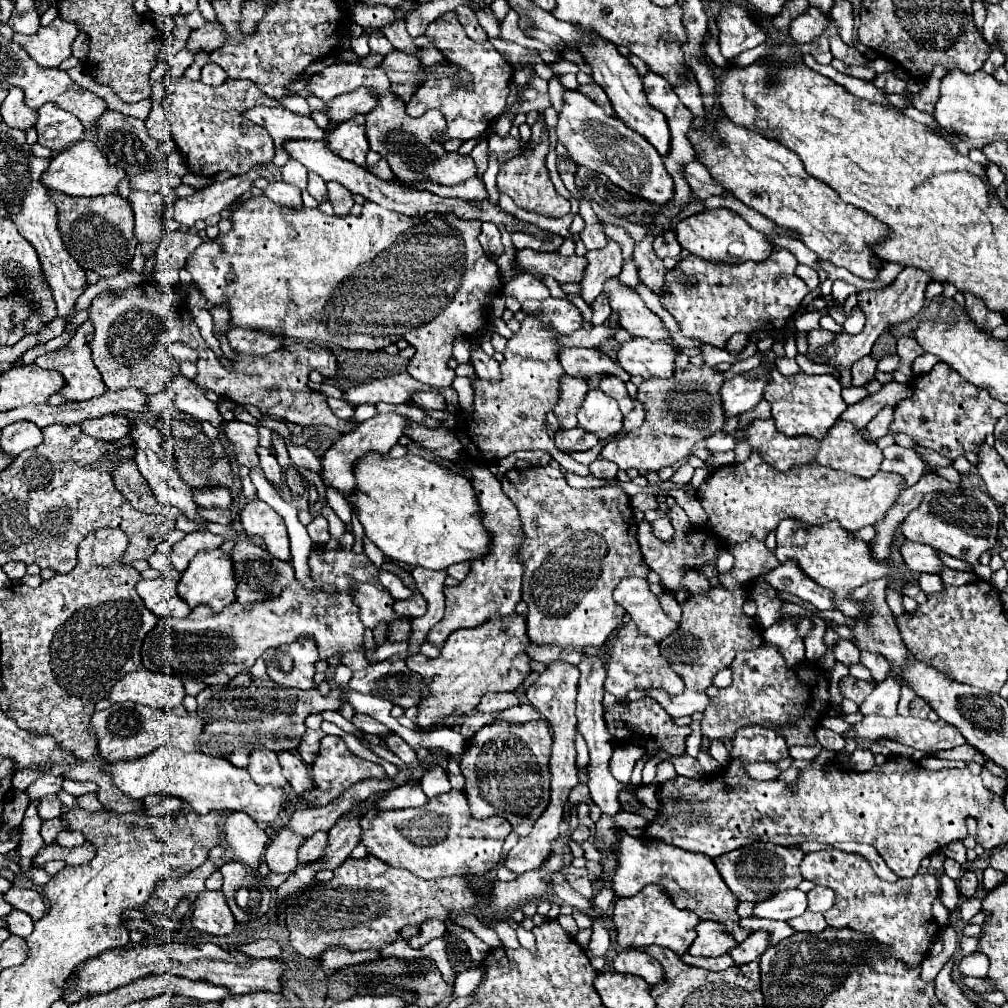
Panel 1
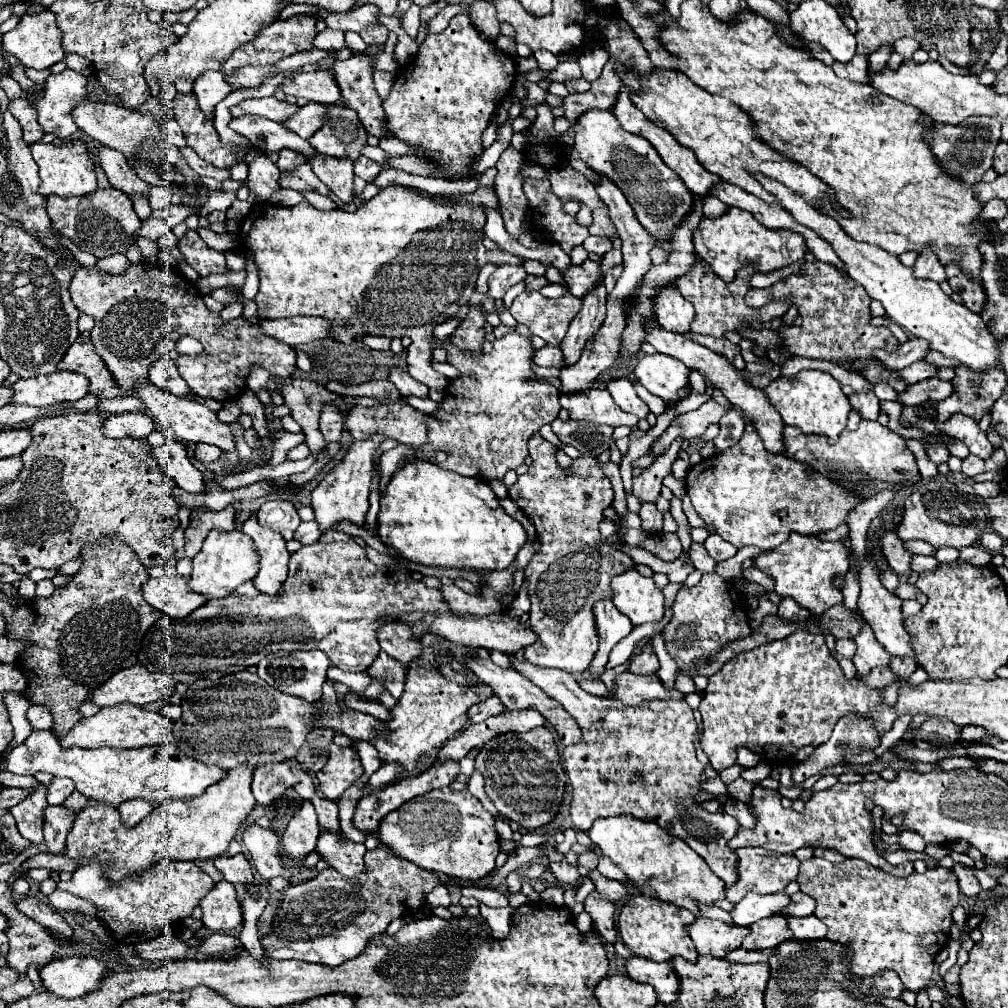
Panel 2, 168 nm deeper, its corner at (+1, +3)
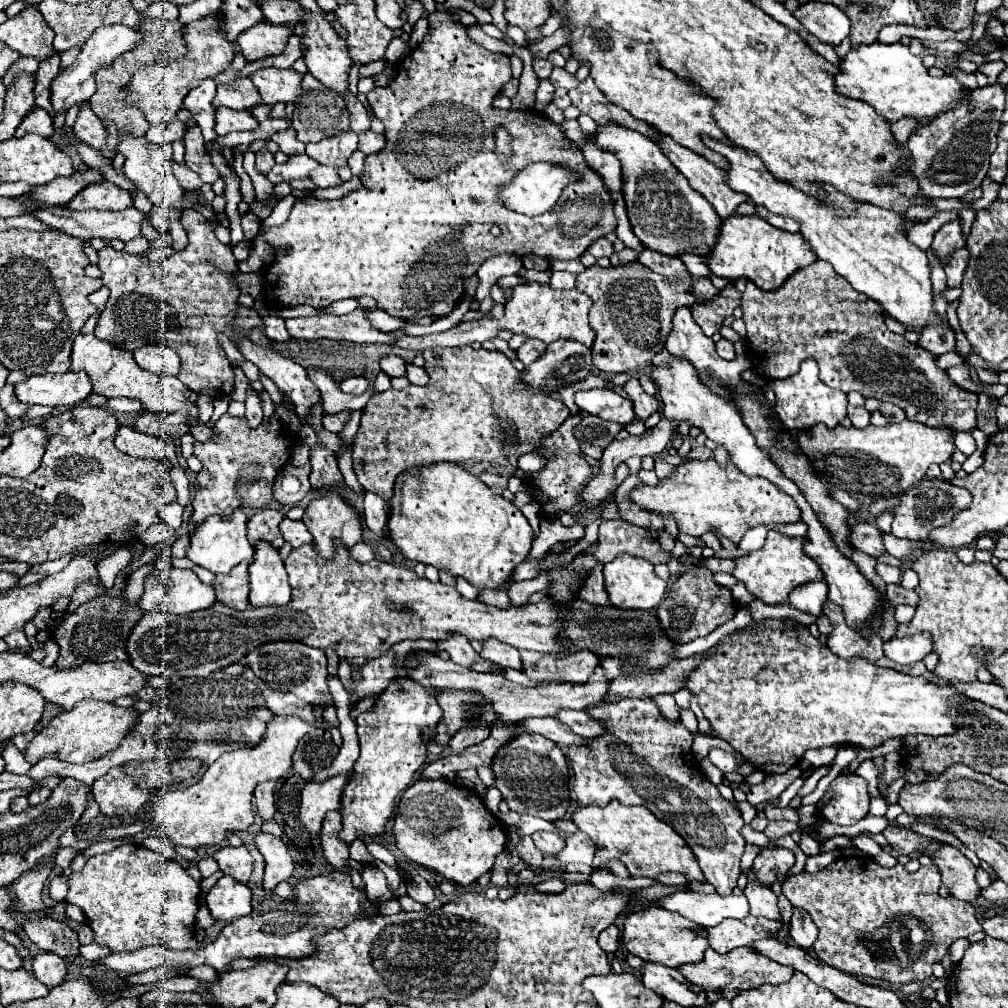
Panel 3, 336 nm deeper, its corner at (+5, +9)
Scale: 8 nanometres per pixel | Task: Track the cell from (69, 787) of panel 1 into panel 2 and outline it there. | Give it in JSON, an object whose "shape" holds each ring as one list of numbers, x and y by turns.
{"shape":[[52,778,52,782,46,786,46,798,48,804,62,804,72,792,74,792,74,782,68,778]]}

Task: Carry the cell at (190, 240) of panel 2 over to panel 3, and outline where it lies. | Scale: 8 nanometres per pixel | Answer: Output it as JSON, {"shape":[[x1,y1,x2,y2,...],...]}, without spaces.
{"shape":[[184,210,180,222,188,234,188,246,178,254,164,258,160,264,140,254,116,252,110,246,98,252,100,258,98,268,102,272,100,280,104,286,108,286,110,298,98,318,94,336,114,346,120,346,126,352,134,352,136,348,140,348,140,344,150,344,156,336,156,340,164,340,166,346,170,346,180,354,182,368,178,378,190,390,198,394,206,394,210,398,226,398,234,392,234,368,228,362,222,344,218,342,218,334,226,334,232,342,236,338,236,332,232,332,232,304,236,304,240,292,232,288,232,280,228,280,228,272,238,272,238,264,232,254,232,248,228,244,222,244,214,236,212,226,204,220,200,212]]}

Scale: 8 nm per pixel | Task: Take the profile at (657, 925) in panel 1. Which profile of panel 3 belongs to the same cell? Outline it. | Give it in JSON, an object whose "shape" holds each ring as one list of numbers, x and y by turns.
{"shape":[[648,906,624,918,622,942,630,954,640,956,642,960,652,960,656,964,678,968,680,964,700,962,708,948,706,938,692,934,692,928,696,928,696,924,688,922,688,918,680,916,678,912,670,912,660,906]]}

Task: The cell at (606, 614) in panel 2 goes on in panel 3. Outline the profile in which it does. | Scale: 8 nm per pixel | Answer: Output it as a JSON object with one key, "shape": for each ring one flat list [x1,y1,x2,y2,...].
{"shape":[[594,568,592,574,584,580,584,586,580,588,580,598,584,602,596,604,596,606,610,606,606,588,604,588,604,580,602,580,602,568]]}

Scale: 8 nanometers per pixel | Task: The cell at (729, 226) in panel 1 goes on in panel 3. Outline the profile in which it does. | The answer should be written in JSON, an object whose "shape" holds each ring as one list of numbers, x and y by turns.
{"shape":[[728,216,728,220,722,220,720,238,716,238,716,246,706,256,706,264,716,276,728,280,744,276,762,290,774,290,782,286,790,274,806,264,812,264,814,260,816,254,800,232,792,234,778,230,758,216]]}

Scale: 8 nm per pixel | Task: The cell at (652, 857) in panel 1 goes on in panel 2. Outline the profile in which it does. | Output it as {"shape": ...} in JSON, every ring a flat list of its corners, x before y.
{"shape":[[632,814,596,818,592,828,588,830,588,836,628,874,634,884,652,886,664,902,672,902,700,916,696,904,714,904,714,900,726,898,724,882,720,882,720,878,716,878,712,870,708,870,704,858,700,858,678,836,662,830,656,822,644,822,634,818]]}

